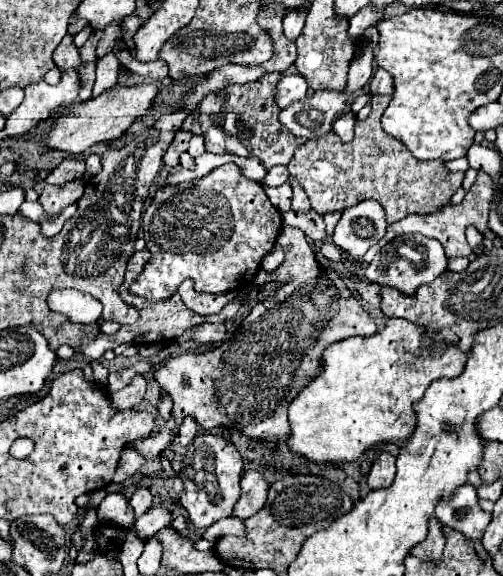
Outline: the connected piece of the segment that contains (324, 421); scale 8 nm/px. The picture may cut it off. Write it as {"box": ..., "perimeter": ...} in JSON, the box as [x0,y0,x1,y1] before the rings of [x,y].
{"box":[288,318,468,464],"perimeter":[[[390,318],[386,326],[372,336],[366,338],[352,336],[330,344],[320,356],[322,372],[308,386],[304,386],[288,406],[288,420],[290,420],[288,448],[294,454],[304,456],[312,462],[340,464],[340,462],[356,462],[368,448],[374,448],[376,444],[388,444],[392,440],[398,442],[408,440],[416,426],[412,404],[424,396],[430,382],[438,378],[460,376],[468,358],[454,346],[448,346],[444,350],[424,348],[422,334],[424,328],[406,322],[402,318]]]}

